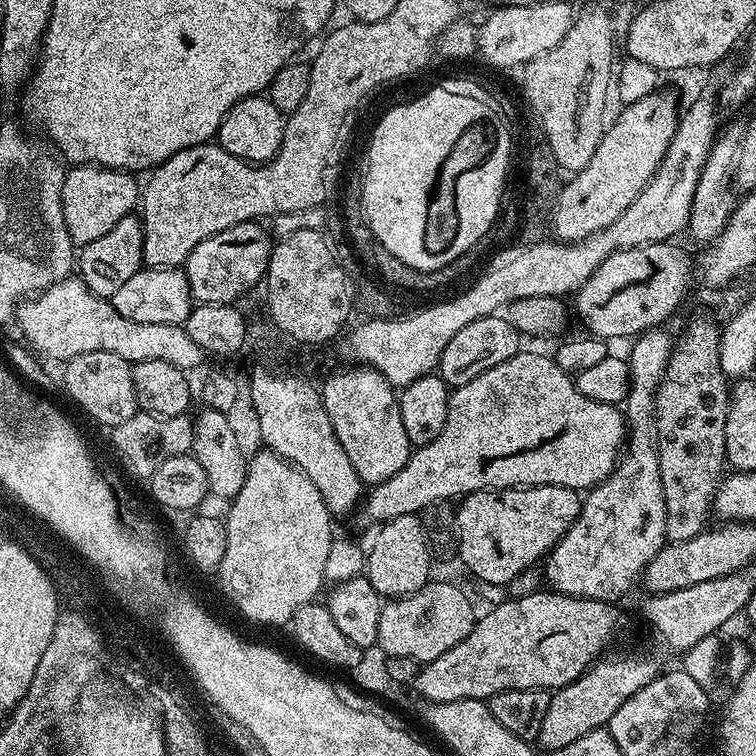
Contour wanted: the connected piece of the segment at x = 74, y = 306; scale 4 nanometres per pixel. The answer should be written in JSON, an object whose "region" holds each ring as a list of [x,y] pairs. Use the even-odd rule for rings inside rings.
{"region":[[[79,278],[62,279],[57,284],[51,284],[44,291],[21,300],[14,313],[14,320],[15,323],[20,323],[20,328],[24,331],[25,338],[23,337],[23,339],[41,357],[49,356],[52,360],[60,360],[59,362],[66,362],[70,358],[74,358],[78,354],[86,354],[90,350],[117,352],[120,357],[129,362],[137,360],[174,362],[185,370],[193,370],[192,368],[198,367],[203,360],[206,360],[202,346],[198,346],[198,342],[194,342],[194,338],[181,325],[143,324],[142,322],[132,322],[130,318],[122,318],[122,314],[118,314],[118,310],[114,310],[111,299],[94,294]]]}

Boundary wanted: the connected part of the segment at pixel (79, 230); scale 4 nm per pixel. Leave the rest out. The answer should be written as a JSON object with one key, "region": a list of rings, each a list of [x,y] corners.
{"region":[[[78,164],[69,167],[62,182],[62,214],[66,218],[66,230],[73,245],[83,246],[110,234],[122,218],[133,215],[142,196],[137,177],[119,168],[101,168],[95,164]]]}

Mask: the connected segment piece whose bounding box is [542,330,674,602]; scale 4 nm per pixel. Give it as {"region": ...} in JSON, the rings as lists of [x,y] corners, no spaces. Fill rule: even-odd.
{"region":[[[649,330],[640,333],[635,337],[632,348],[632,356],[627,357],[628,369],[630,370],[630,386],[628,387],[628,399],[622,405],[622,411],[626,421],[626,443],[622,449],[622,455],[616,461],[616,469],[604,479],[601,484],[597,484],[595,488],[591,489],[583,497],[580,505],[580,513],[578,518],[570,526],[563,538],[560,539],[553,547],[552,551],[548,553],[546,559],[543,561],[542,569],[544,568],[544,576],[549,580],[551,591],[561,592],[567,596],[577,596],[578,598],[586,598],[587,600],[607,600],[609,602],[619,601],[619,596],[624,596],[631,590],[635,584],[644,575],[644,567],[648,565],[654,558],[654,554],[658,554],[658,550],[663,548],[666,543],[666,502],[662,494],[662,478],[660,477],[660,463],[658,462],[658,426],[656,425],[656,392],[660,388],[660,381],[663,380],[665,372],[668,370],[669,364],[672,362],[672,353],[674,351],[674,340],[672,344],[672,336],[665,330]]]}

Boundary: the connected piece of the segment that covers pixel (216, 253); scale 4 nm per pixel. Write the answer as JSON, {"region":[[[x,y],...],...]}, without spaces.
{"region":[[[255,220],[235,224],[194,246],[182,270],[188,276],[190,294],[196,304],[236,304],[243,292],[265,279],[274,240],[262,225]]]}

